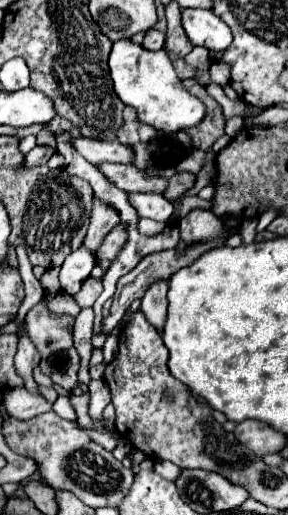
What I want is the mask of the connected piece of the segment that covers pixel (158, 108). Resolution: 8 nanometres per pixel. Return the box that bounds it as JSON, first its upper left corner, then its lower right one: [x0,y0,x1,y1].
[110,40,206,132]

